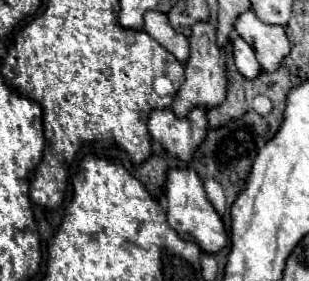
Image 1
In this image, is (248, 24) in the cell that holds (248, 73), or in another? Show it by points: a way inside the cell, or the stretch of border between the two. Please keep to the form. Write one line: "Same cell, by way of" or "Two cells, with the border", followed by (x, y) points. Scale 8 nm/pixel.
Two cells, with the border (240, 36), (249, 45), (252, 45), (257, 61), (259, 61), (259, 63), (261, 64), (263, 71)

